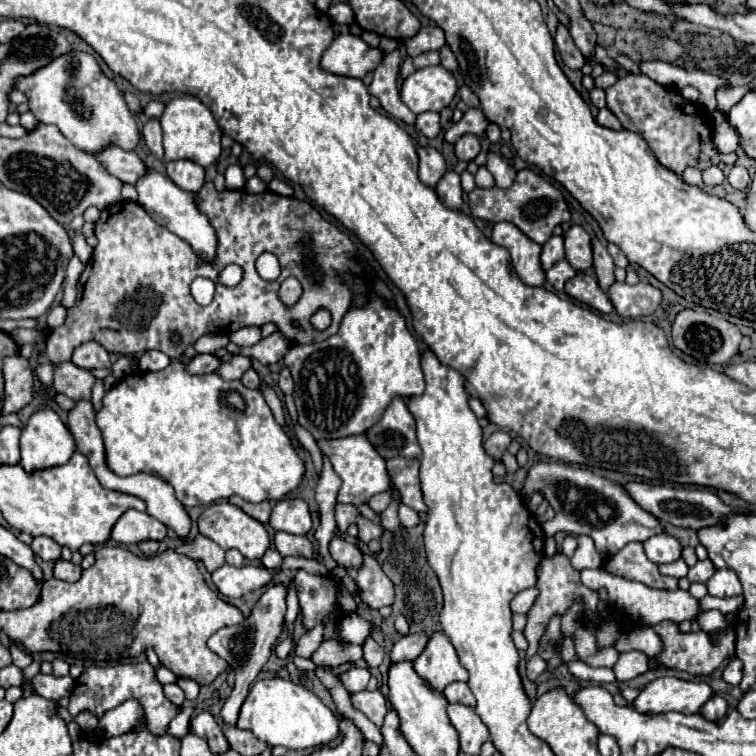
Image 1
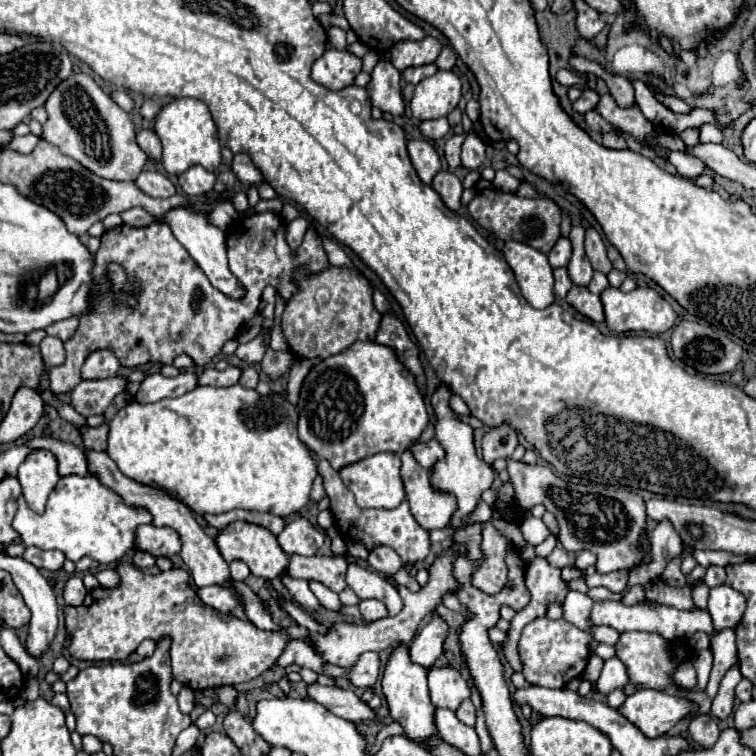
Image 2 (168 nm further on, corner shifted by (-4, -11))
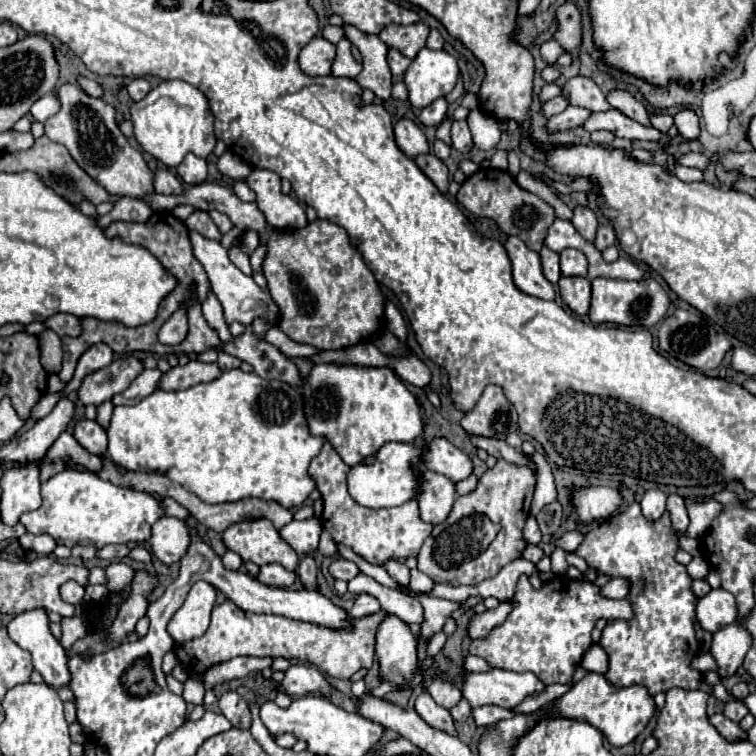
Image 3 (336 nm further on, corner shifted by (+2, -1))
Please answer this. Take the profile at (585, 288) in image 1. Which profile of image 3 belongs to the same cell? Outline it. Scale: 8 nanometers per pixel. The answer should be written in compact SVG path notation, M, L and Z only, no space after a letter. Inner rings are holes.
M580 276L560 278L558 288L560 288L562 300L570 306L570 310L574 310L576 314L588 314L590 296L592 296L592 288L590 288L588 278L580 278Z

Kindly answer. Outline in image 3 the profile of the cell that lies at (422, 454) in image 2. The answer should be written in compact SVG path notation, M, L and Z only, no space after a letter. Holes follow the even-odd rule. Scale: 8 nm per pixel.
M434 438L432 442L424 444L422 462L428 470L440 472L452 482L460 482L472 474L470 458L446 438Z

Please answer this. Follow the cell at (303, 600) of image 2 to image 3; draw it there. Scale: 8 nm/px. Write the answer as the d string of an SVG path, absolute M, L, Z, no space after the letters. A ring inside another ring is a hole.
M266 564L266 566L260 568L258 580L262 584L266 584L266 586L290 588L298 580L298 576L296 576L296 572L290 572L284 566L280 566L280 564Z

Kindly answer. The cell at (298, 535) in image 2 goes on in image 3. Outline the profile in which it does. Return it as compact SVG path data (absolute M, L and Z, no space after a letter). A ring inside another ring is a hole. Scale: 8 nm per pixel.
M308 518L308 520L292 520L290 524L286 524L280 530L282 540L286 540L298 554L308 554L314 552L318 548L318 540L320 540L320 532L322 532L322 524L320 520Z

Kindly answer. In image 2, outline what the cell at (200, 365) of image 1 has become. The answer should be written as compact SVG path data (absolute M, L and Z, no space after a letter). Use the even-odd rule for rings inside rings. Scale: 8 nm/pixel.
M182 372L176 378L166 378L162 374L150 374L140 384L134 400L148 404L148 402L158 402L162 398L182 396L184 392L190 392L196 388L196 380L198 380L198 376L192 372Z

